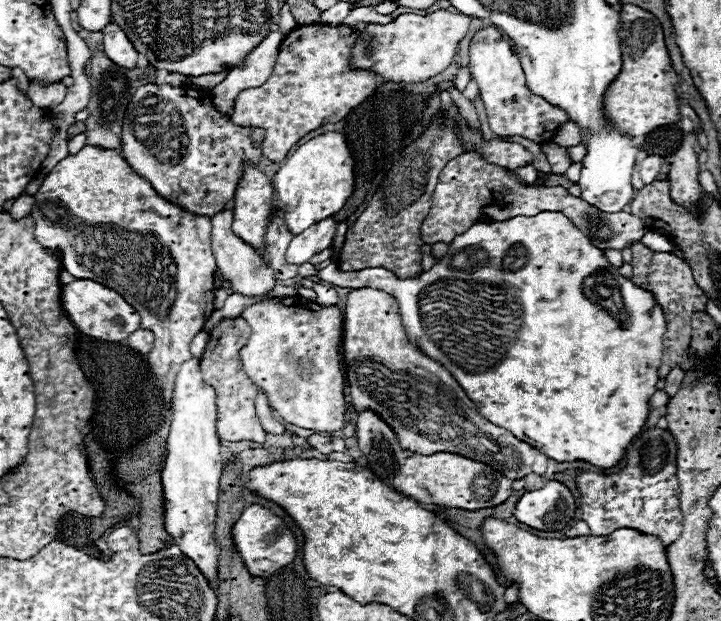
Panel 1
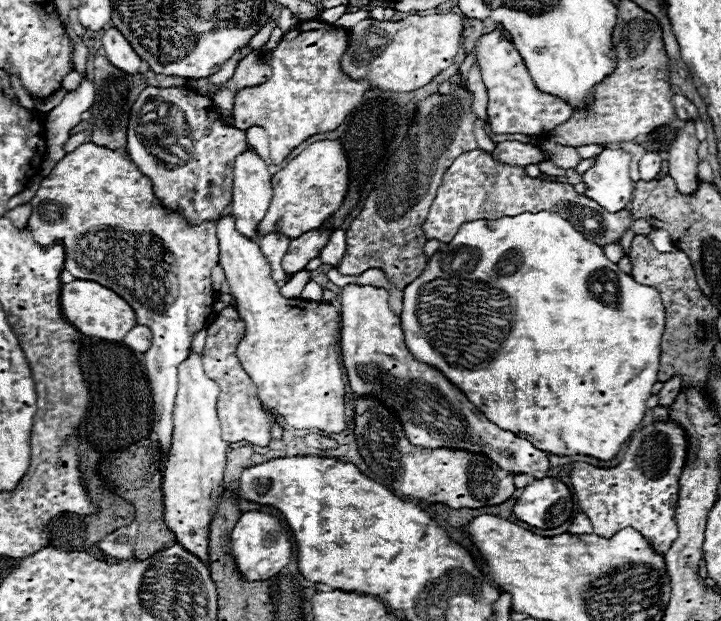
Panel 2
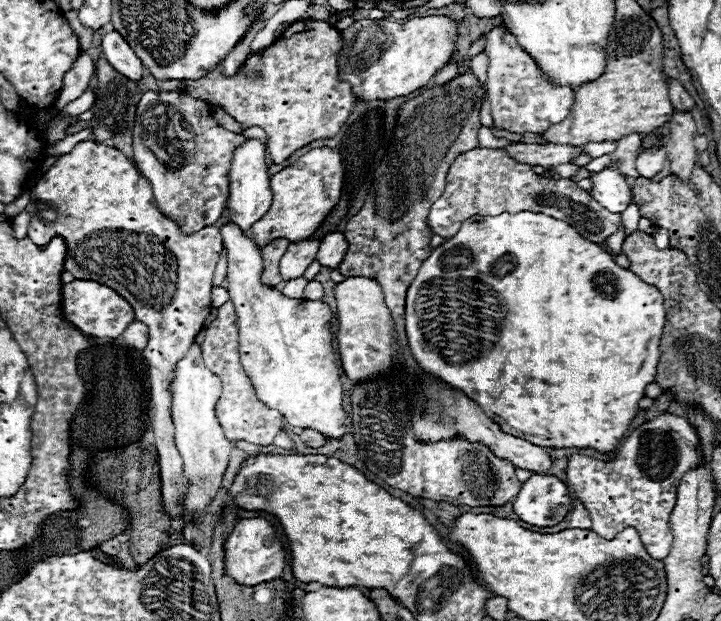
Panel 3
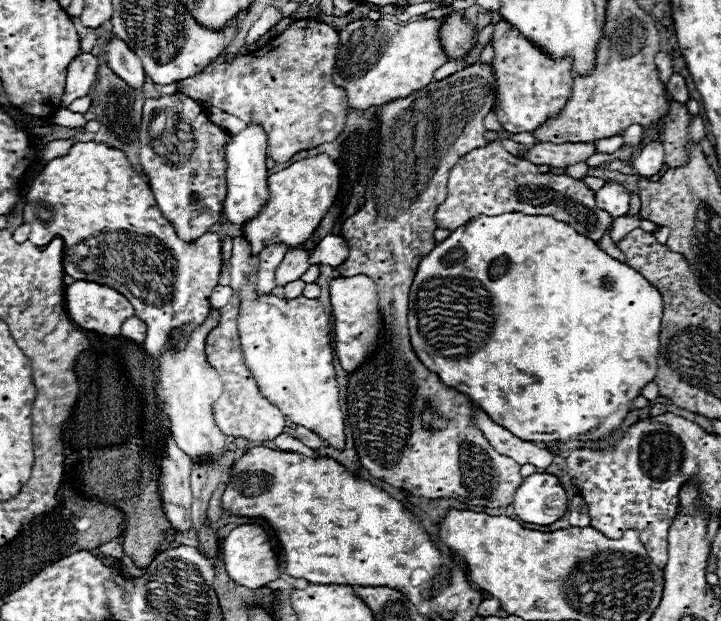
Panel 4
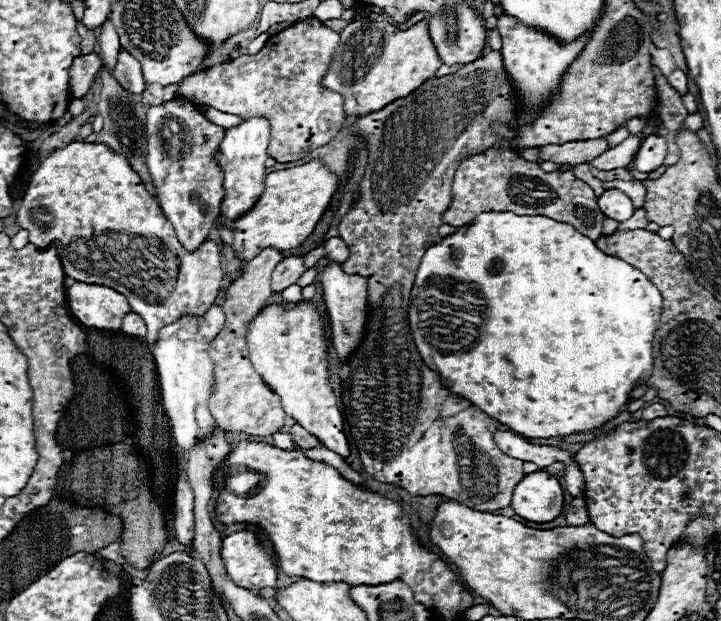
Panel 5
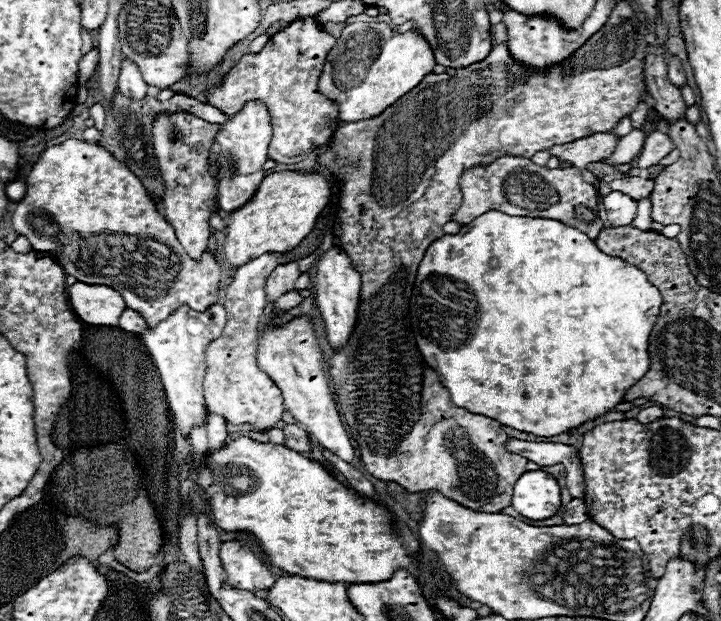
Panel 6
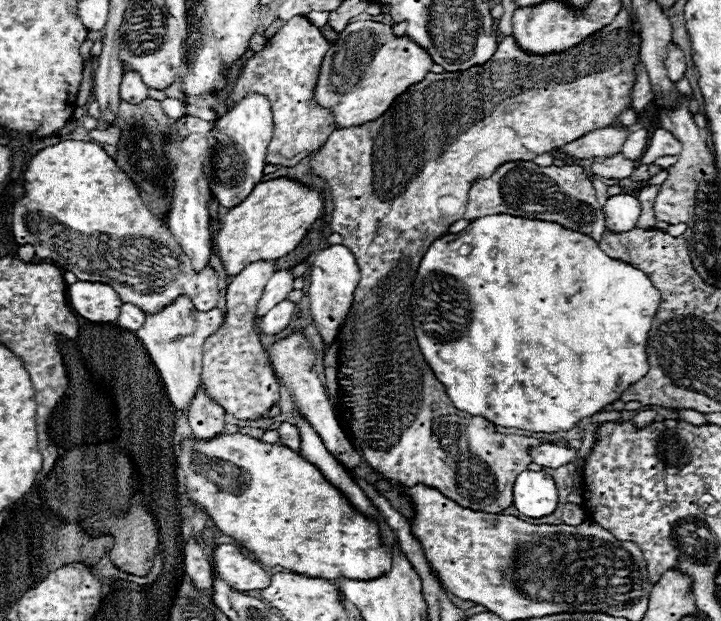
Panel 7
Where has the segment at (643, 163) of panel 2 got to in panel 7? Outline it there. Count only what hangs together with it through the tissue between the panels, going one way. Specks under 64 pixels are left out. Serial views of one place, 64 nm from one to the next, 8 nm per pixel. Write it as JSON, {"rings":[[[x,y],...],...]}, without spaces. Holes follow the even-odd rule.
{"rings":[[[658,128],[648,140],[646,152],[642,156],[642,164],[652,164],[660,156],[676,156],[676,154],[680,154],[680,150],[682,150],[680,140],[676,140],[672,136],[672,132]]]}

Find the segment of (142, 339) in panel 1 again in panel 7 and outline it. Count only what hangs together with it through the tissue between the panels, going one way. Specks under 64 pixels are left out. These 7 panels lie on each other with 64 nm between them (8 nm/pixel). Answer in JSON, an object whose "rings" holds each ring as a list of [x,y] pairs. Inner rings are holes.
{"rings":[[[126,302],[126,304],[120,306],[120,314],[118,314],[116,324],[120,328],[128,328],[128,330],[136,332],[144,324],[144,312],[140,308],[136,308],[134,304]]]}

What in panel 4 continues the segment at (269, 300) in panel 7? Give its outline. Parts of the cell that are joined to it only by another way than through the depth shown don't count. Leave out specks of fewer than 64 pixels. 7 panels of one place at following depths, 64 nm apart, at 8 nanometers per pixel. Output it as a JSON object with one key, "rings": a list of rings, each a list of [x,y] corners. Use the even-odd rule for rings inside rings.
{"rings":[[[290,248],[288,254],[284,256],[284,260],[280,262],[278,270],[276,270],[276,286],[286,286],[288,282],[298,280],[308,268],[308,250],[300,250],[300,248]]]}

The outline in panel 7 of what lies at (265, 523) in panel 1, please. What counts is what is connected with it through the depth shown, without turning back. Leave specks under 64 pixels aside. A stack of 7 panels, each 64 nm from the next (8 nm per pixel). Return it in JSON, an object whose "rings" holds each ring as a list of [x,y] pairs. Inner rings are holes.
{"rings":[[[220,544],[214,548],[214,570],[230,586],[242,592],[262,590],[270,584],[270,574],[252,558],[246,558],[238,546]]]}

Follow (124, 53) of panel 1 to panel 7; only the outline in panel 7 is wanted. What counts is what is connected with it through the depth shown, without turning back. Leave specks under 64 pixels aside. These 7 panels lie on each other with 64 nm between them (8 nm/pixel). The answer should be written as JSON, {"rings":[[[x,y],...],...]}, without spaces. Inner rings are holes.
{"rings":[[[124,72],[120,84],[120,98],[130,104],[140,104],[148,98],[148,86],[142,82],[138,72]]]}

